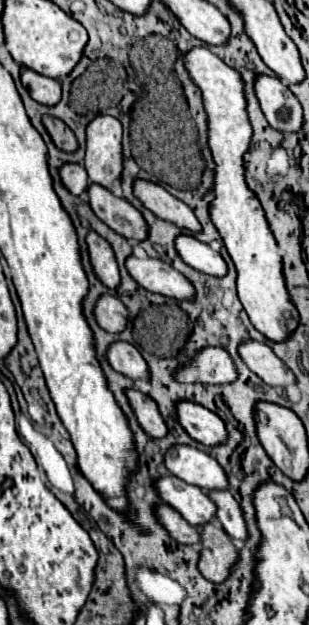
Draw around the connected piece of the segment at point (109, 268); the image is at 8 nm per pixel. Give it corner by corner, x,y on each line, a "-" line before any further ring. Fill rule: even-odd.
94,231
88,233
86,241
88,241
88,249
90,249
90,261
92,261
92,267
98,275
98,279
108,289
114,291
120,285
120,271
118,271
118,263
116,263
114,251
112,251
112,245

